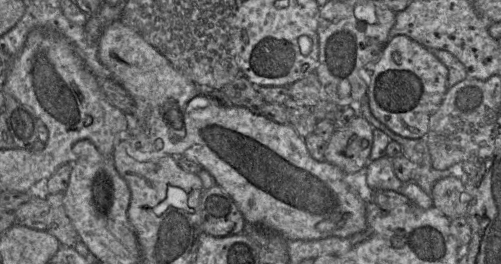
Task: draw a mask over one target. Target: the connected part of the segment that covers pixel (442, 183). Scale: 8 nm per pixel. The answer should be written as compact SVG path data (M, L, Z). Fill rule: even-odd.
M450 175L435 183L431 197L433 205L450 220L467 216L465 178Z

